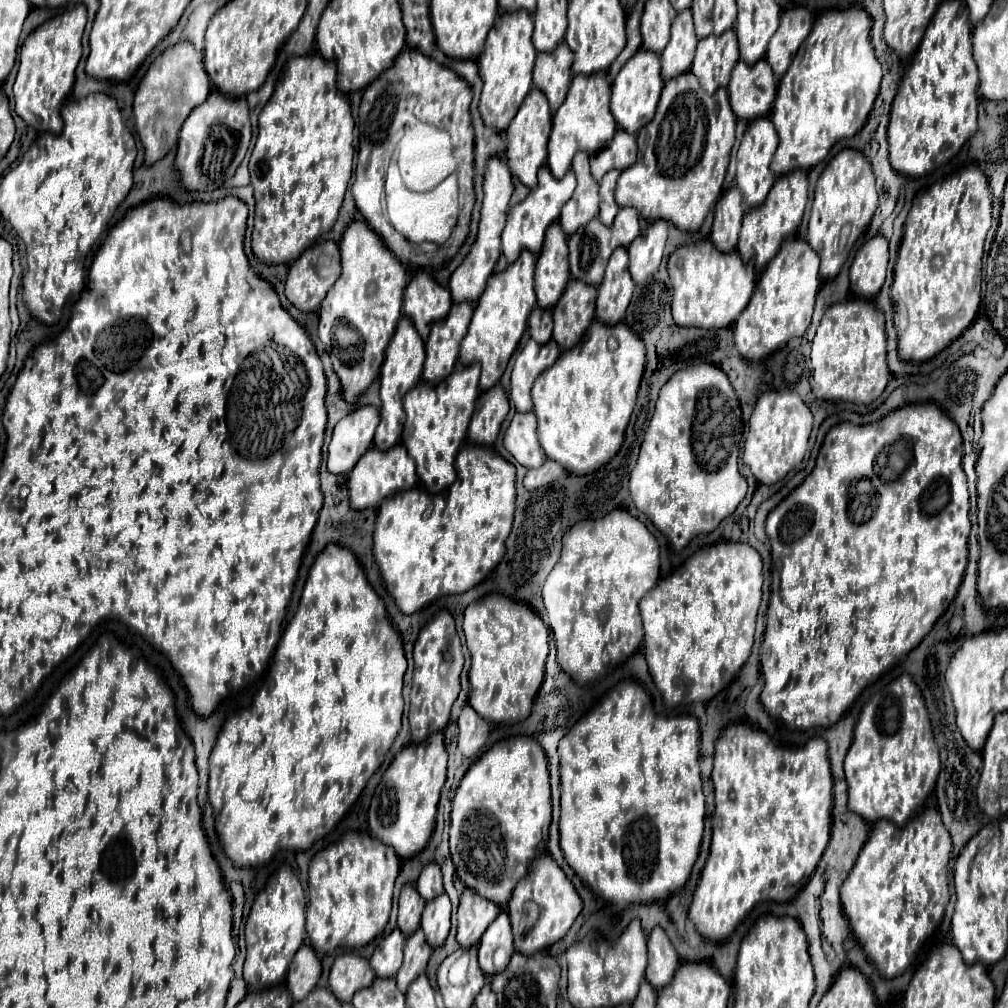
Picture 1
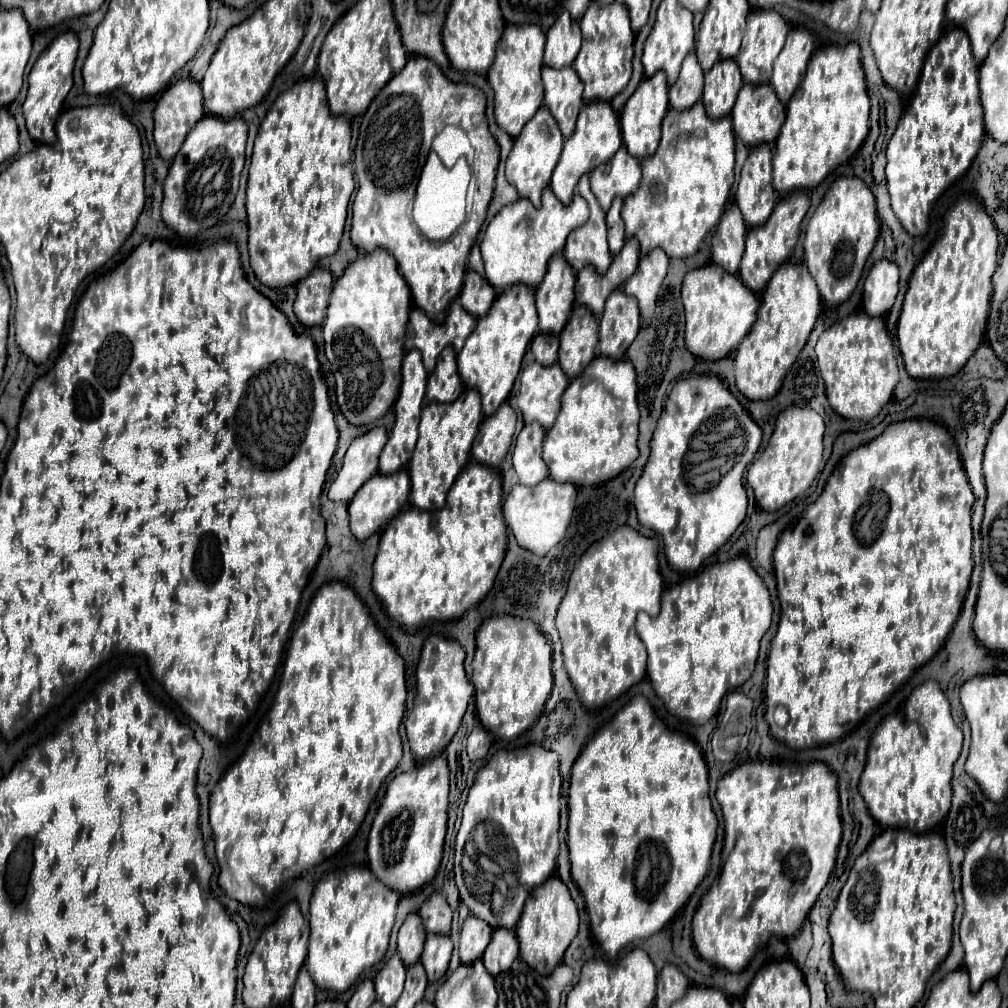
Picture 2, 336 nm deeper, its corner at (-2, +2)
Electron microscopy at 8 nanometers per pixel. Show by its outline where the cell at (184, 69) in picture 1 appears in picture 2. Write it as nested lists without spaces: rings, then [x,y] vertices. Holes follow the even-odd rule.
[[[177,80],[173,86],[165,88],[165,92],[157,100],[157,106],[155,106],[155,112],[153,112],[155,146],[157,146],[157,152],[159,152],[159,156],[163,160],[171,160],[175,156],[175,152],[181,148],[185,136],[195,126],[195,122],[203,118],[203,114],[205,114],[203,96],[201,96],[201,86],[197,82],[193,82],[193,80]]]

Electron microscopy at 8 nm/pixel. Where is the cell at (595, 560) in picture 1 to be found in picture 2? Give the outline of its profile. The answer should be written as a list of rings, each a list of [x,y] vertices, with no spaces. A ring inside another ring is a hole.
[[[631,526],[615,528],[613,532],[609,532],[609,536],[605,536],[605,540],[591,544],[581,554],[571,572],[567,594],[557,610],[555,626],[563,644],[565,670],[571,678],[571,684],[577,688],[583,706],[587,708],[603,706],[621,696],[625,690],[629,690],[645,676],[645,646],[641,644],[641,638],[635,634],[633,624],[639,612],[645,612],[649,616],[659,614],[661,592],[663,578],[659,574],[657,540],[639,534]]]

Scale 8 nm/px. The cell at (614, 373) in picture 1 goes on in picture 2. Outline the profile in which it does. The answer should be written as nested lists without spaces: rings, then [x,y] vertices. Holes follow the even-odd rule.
[[[593,358],[581,376],[569,380],[561,396],[561,410],[543,440],[543,460],[555,482],[593,486],[621,474],[635,462],[637,452],[637,384],[635,368],[627,358]]]

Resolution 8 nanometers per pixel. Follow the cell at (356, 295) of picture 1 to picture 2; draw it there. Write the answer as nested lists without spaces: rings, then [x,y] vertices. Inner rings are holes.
[[[385,250],[361,254],[333,286],[323,322],[325,354],[337,380],[339,408],[355,426],[381,418],[399,394],[409,308],[409,286],[405,284],[397,262]]]

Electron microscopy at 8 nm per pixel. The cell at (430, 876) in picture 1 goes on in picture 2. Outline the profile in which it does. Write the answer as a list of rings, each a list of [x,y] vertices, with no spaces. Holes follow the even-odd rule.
[[[433,892],[419,908],[419,916],[423,918],[423,926],[427,932],[449,934],[451,928],[451,906],[447,904],[441,892]]]

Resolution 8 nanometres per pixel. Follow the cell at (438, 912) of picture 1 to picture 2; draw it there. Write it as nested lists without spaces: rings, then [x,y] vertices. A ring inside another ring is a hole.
[[[427,936],[421,954],[421,964],[425,966],[429,982],[435,982],[445,974],[451,960],[451,952],[453,952],[453,942],[449,936]]]

